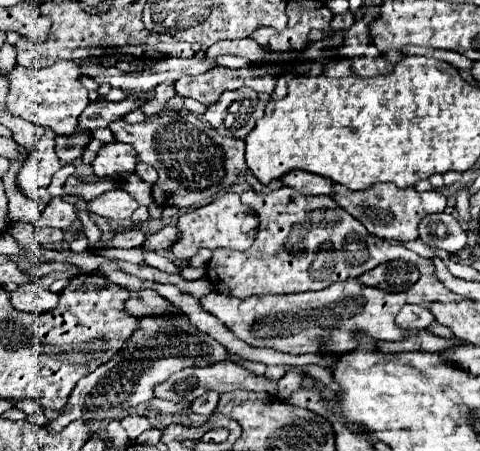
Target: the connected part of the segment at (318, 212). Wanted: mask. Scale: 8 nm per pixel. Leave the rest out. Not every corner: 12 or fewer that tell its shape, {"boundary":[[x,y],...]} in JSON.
{"boundary":[[246,191],[244,253],[214,251],[218,293],[320,291],[382,261],[431,259],[370,235],[330,197]]}

